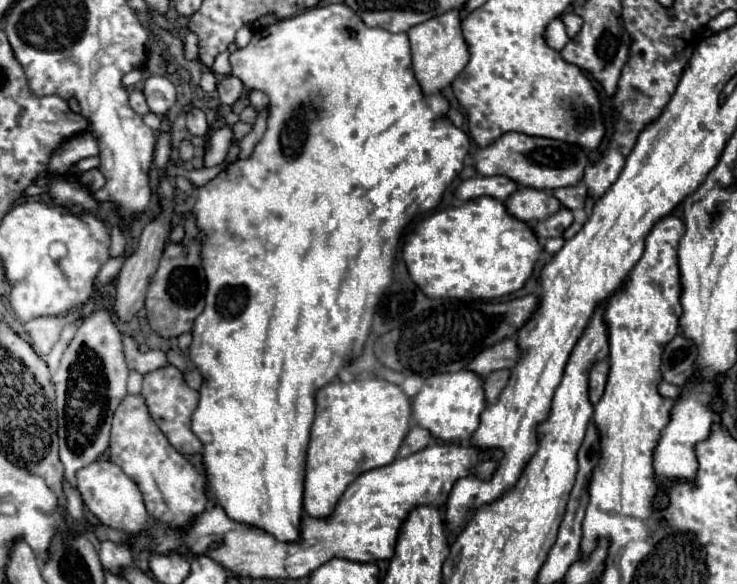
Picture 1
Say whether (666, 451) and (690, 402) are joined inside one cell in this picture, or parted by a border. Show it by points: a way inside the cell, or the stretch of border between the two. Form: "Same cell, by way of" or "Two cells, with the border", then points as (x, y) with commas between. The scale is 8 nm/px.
Same cell, by way of (666, 447)

